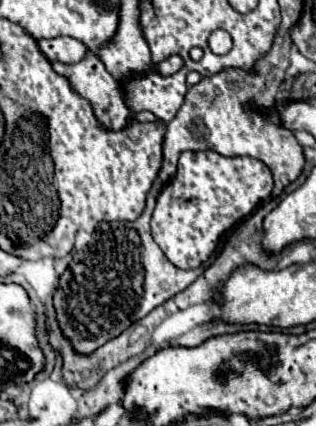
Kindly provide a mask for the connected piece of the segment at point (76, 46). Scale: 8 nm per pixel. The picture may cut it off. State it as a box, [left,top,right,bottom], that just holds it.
[38,37,86,63]

